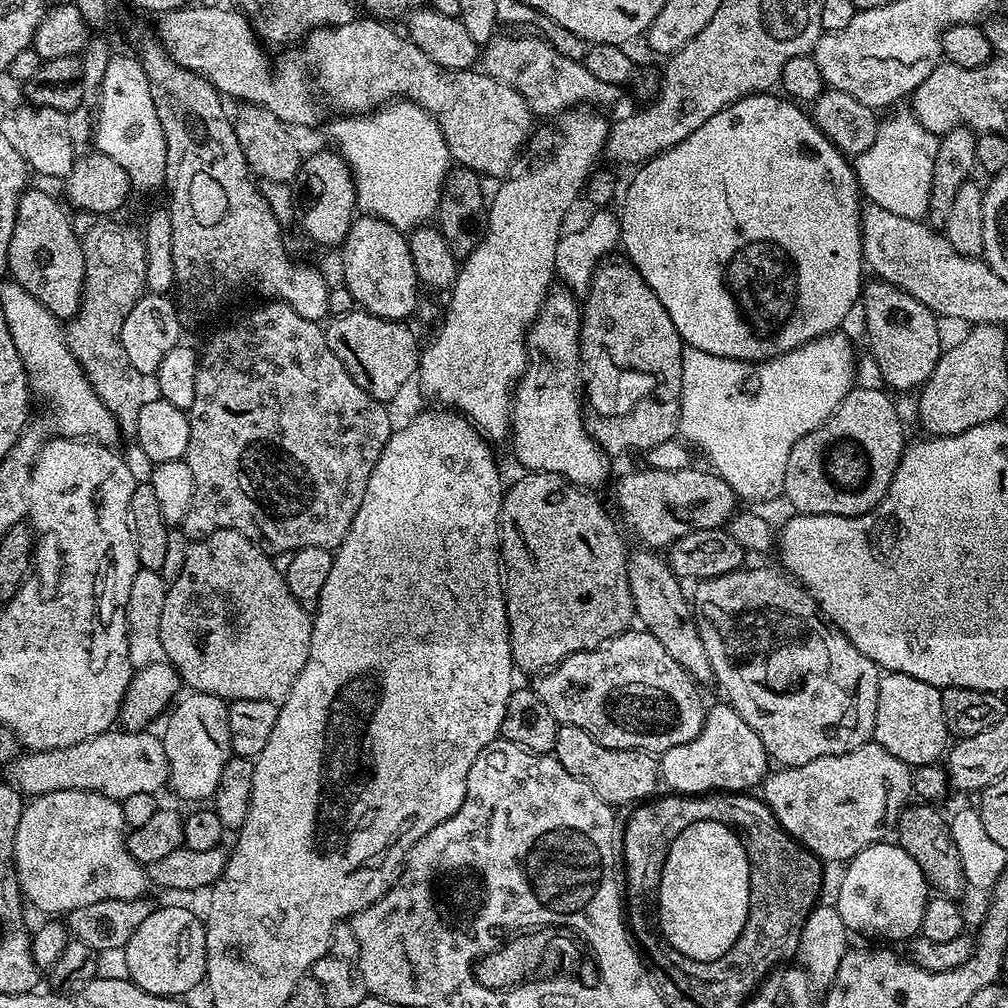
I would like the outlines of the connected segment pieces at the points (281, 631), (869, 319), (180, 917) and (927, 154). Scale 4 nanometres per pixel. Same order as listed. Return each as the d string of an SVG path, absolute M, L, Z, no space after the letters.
M223 528L189 544L184 565L176 581L168 584L166 603L162 605L161 653L192 692L214 694L225 702L253 700L278 706L290 694L302 666L306 666L312 616L290 594L284 572L276 569L273 557L242 533Z
M879 278L869 279L865 283L862 289L862 308L863 304L864 328L868 331L867 351L876 360L885 385L889 389L897 388L900 392L919 389L932 377L934 366L942 355L941 321L936 313L918 302L918 298Z
M168 904L165 908L153 907L151 914L130 934L130 942L123 948L126 954L128 979L144 992L155 996L171 996L173 998L187 997L187 992L192 992L196 987L205 983L208 975L208 955L206 954L206 924L188 908L180 904Z
M910 110L893 111L880 120L874 146L855 157L856 180L865 201L882 206L902 218L923 221L928 215L930 178L934 178L934 154L939 139Z

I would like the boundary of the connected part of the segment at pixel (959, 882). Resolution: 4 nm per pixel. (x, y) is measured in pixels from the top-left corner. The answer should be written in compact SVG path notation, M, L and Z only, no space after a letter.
M914 802L904 808L896 827L896 842L922 868L929 887L935 893L956 900L965 892L967 880L962 870L958 848L954 845L951 825L947 817L943 817L936 809L938 808L923 802Z

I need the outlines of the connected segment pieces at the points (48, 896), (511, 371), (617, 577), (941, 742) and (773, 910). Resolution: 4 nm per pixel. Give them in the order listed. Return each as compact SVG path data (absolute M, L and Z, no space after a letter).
M58 790L29 799L18 822L14 863L25 901L40 912L48 912L44 914L67 914L78 910L78 906L94 906L94 902L107 900L138 900L150 888L145 865L128 853L121 801L106 798L101 792Z
M577 106L568 109L567 112L560 113L554 120L556 129L544 140L545 146L548 147L548 157L541 164L534 165L529 172L518 173L519 171L517 171L515 174L509 175L503 182L497 183L500 185L497 186L496 193L493 196L491 193L490 203L486 208L484 236L478 242L475 250L459 265L456 273L456 283L450 289L450 295L452 297L448 300L448 309L444 312L444 321L441 322L440 329L437 330L436 337L432 340L432 345L429 348L427 345L420 353L418 381L420 380L421 390L430 399L437 400L440 403L437 405L443 406L448 410L455 410L459 415L467 417L475 424L477 430L492 442L497 442L496 440L507 441L509 439L512 426L512 393L516 391L516 383L520 381L520 376L524 373L524 367L528 365L528 345L526 343L528 339L528 327L536 321L536 316L542 310L544 301L548 299L549 291L553 287L552 278L554 279L557 275L556 247L562 235L561 228L563 226L563 219L566 218L566 214L571 210L572 206L581 199L584 185L588 183L588 177L592 175L594 169L597 167L598 161L601 159L604 151L604 143L608 141L610 120L607 120L600 112L603 111L597 110L592 106Z
M528 472L517 482L509 487L504 494L502 510L500 511L500 558L503 564L502 572L506 577L506 610L508 611L508 633L512 647L512 663L517 669L531 674L539 674L547 669L560 664L570 654L594 650L602 642L614 638L619 632L629 631L633 623L636 607L630 594L628 585L628 558L630 548L624 545L624 536L616 525L614 517L608 513L608 508L599 500L595 491L579 488L577 484L570 483L566 478L549 472Z
M901 672L881 675L878 686L878 714L874 714L872 731L875 743L881 744L903 764L935 765L945 755L950 744L950 733L942 714L940 694L941 689Z
M721 792L715 794L664 794L660 798L664 804L659 804L656 799L656 808L646 807L641 802L631 809L628 821L622 824L622 864L636 864L636 868L622 868L623 879L632 876L632 888L636 888L636 896L640 892L648 892L652 884L656 884L656 876L662 878L662 872L656 872L656 864L660 864L660 852L666 852L664 848L670 850L674 838L699 820L717 820L728 825L729 828L739 832L748 832L748 846L752 848L752 859L750 862L750 908L753 911L753 919L771 918L780 916L781 925L786 929L788 938L786 947L792 954L799 953L800 935L804 929L806 918L810 915L813 908L817 907L821 899L821 888L823 886L824 864L819 856L815 856L804 845L799 844L785 828L780 825L778 818L769 810L759 795L749 794L748 792Z

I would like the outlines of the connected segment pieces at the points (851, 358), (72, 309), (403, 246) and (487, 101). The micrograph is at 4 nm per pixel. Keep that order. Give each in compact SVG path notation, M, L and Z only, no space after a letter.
M840 330L827 332L786 354L759 362L718 358L718 354L685 347L678 432L704 451L705 458L712 463L709 464L711 471L728 483L733 496L741 501L753 500L756 504L763 500L779 501L783 497L786 461L790 459L790 450L794 450L794 442L822 426L857 383L858 353L842 333Z
M33 186L20 195L20 201L16 207L14 234L10 238L8 272L11 279L23 286L25 293L31 299L33 296L45 308L43 311L49 317L57 316L61 322L67 322L79 312L80 296L84 293L84 246L81 237L72 228L69 213L64 213L65 205L60 203L59 199L51 197L50 194L44 194Z
M360 214L355 217L342 245L345 266L344 287L350 290L363 311L387 320L407 321L416 308L418 281L414 258L410 258L408 236L390 222L376 216Z
M185 6L174 12L163 13L161 20L164 21L160 24L158 36L172 59L178 61L182 67L207 77L221 97L234 96L240 102L261 104L283 124L297 129L314 123L320 116L320 100L316 97L316 88L328 99L329 106L336 114L367 114L386 104L408 100L411 104L422 106L422 110L426 110L432 115L434 122L438 122L442 138L446 138L449 157L457 165L473 168L484 178L507 177L513 171L512 163L515 162L520 147L527 142L528 135L532 132L532 107L516 90L506 86L506 82L498 82L483 70L450 70L446 66L438 66L438 62L434 62L434 58L426 58L426 54L422 54L422 50L418 50L418 46L414 46L407 35L400 33L399 36L383 20L357 18L336 28L316 28L304 37L299 46L281 51L284 53L273 64L268 61L268 56L264 53L265 45L245 13L243 16L232 8Z

